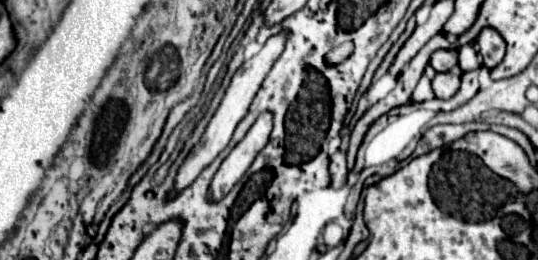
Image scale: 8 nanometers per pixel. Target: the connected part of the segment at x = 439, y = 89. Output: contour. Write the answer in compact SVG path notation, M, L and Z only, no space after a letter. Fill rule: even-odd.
M450 71L450 73L436 73L432 79L432 89L438 99L448 99L452 97L460 87L460 75Z

